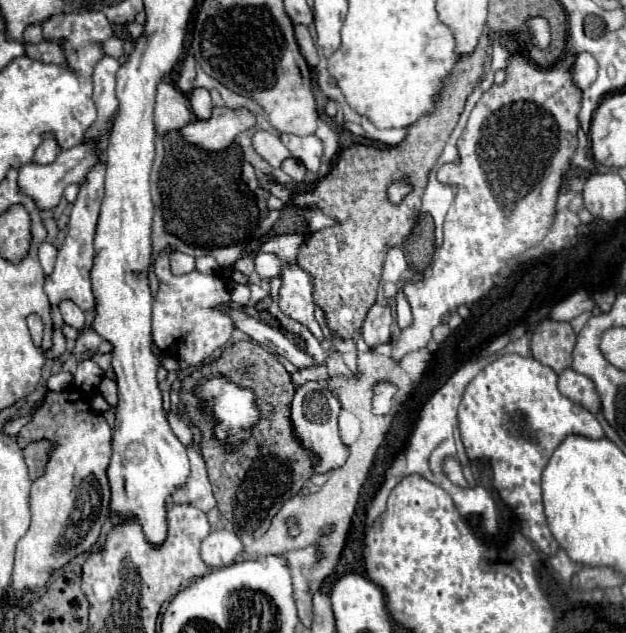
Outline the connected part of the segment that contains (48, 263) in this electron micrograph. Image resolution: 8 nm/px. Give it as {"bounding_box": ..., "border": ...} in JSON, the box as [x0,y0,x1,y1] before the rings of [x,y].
{"bounding_box":[38,243,58,275],"border":[[[42,243],[42,245],[40,245],[40,251],[38,251],[38,257],[40,257],[40,263],[42,263],[42,269],[44,269],[44,273],[46,273],[46,275],[50,275],[50,273],[52,273],[52,269],[54,269],[54,261],[56,261],[56,253],[58,253],[58,249],[56,249],[54,245],[50,245],[50,243]]]}

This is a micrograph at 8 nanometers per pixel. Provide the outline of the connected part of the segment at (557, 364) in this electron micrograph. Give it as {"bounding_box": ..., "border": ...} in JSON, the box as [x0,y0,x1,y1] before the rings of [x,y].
{"bounding_box":[532,319,576,373],"border":[[[546,319],[536,325],[532,333],[534,359],[550,365],[556,373],[572,365],[572,351],[576,347],[576,333],[570,323]]]}

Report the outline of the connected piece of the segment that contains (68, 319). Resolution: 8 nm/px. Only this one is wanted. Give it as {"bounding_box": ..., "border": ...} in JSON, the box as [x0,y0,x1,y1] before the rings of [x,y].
{"bounding_box":[60,301,86,329],"border":[[[62,301],[60,311],[62,311],[62,317],[64,317],[66,325],[72,325],[74,329],[84,329],[84,325],[86,325],[84,311],[80,307],[76,307],[72,301]]]}

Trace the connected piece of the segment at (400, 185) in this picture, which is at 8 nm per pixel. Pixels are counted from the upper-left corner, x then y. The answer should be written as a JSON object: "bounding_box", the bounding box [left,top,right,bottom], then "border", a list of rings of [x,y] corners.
{"bounding_box":[390,181,410,203],"border":[[[398,181],[398,183],[390,185],[390,201],[394,201],[394,203],[402,201],[402,197],[404,197],[408,191],[410,191],[410,185],[404,183],[404,181]]]}

